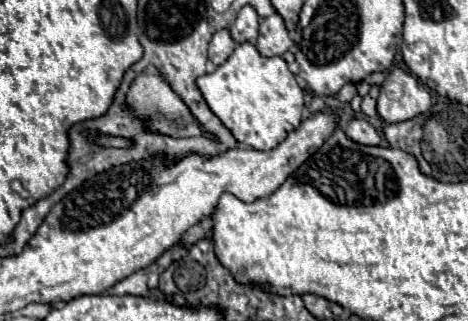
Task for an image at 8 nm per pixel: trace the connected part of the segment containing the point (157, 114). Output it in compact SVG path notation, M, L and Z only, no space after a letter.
M151 73L151 75L139 75L129 93L127 93L127 105L137 113L137 117L147 117L149 119L149 127L163 133L163 135L171 135L171 137L193 137L193 135L203 135L203 131L199 129L199 125L193 121L193 117L189 115L189 109L185 107L185 103L179 99L179 95L163 81L163 77L159 73Z

